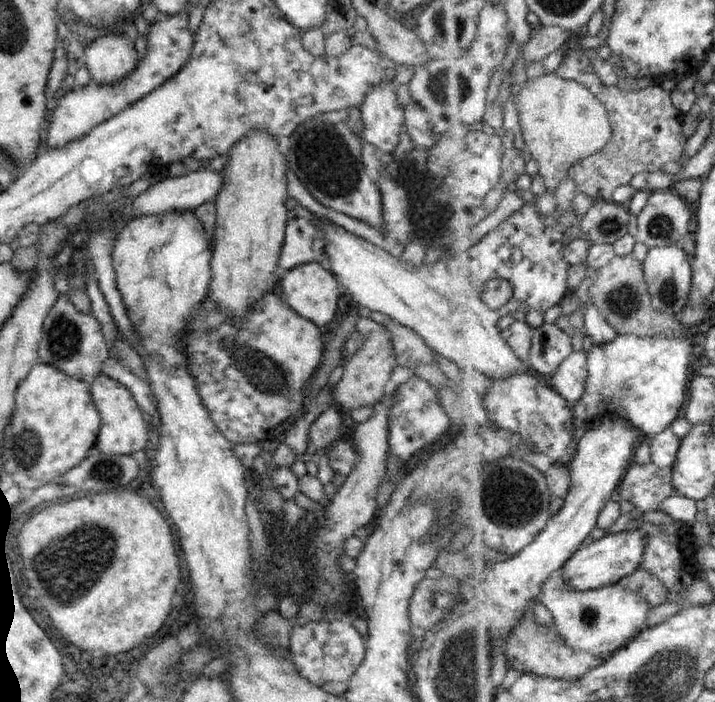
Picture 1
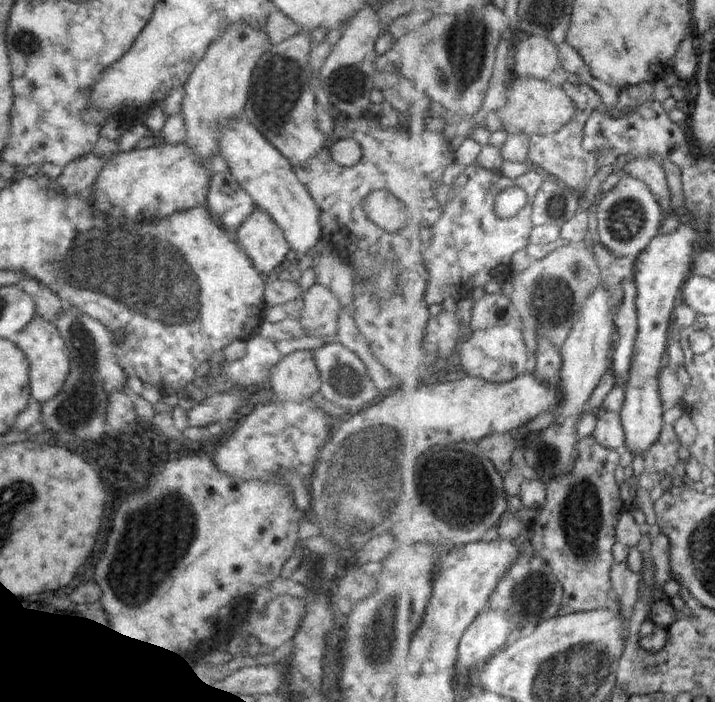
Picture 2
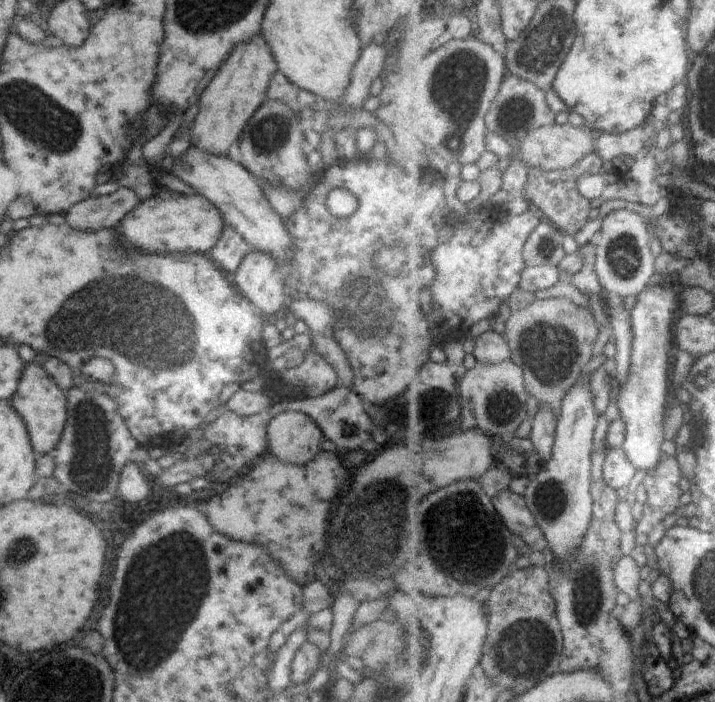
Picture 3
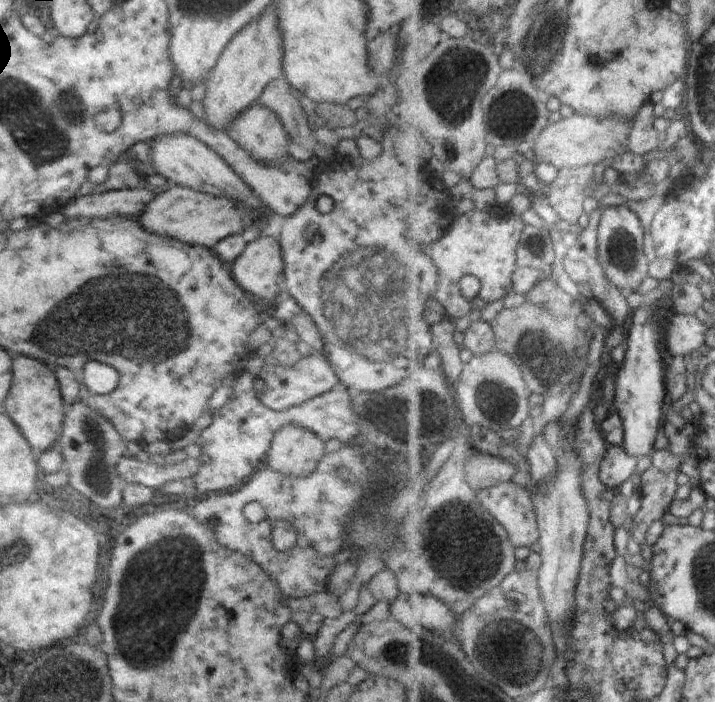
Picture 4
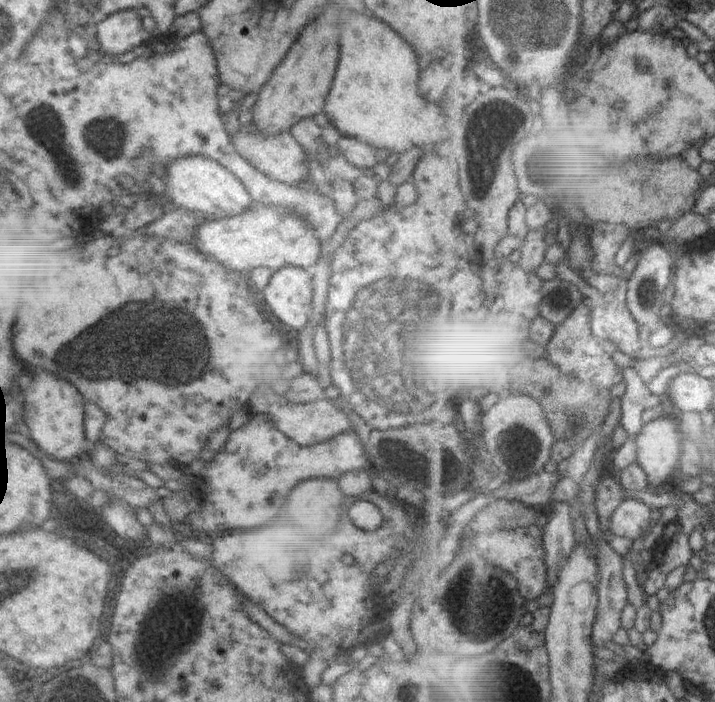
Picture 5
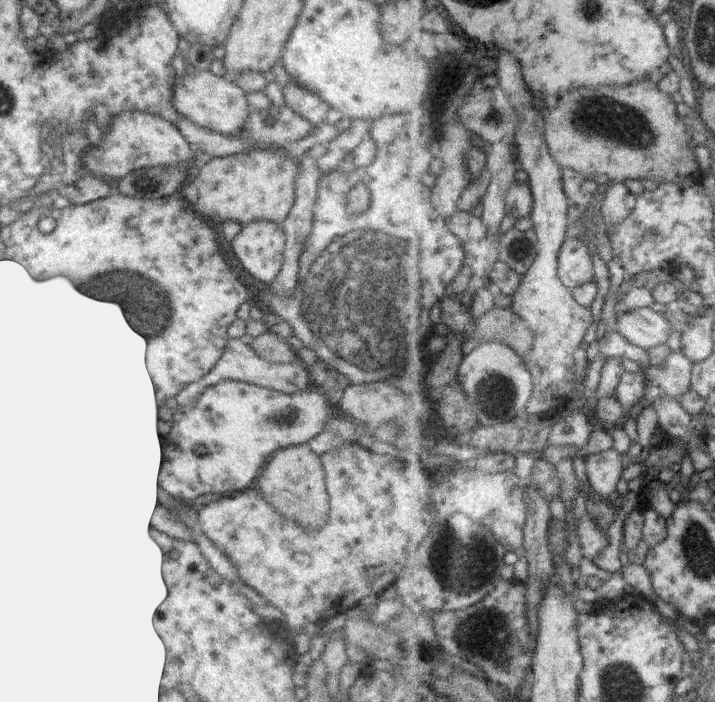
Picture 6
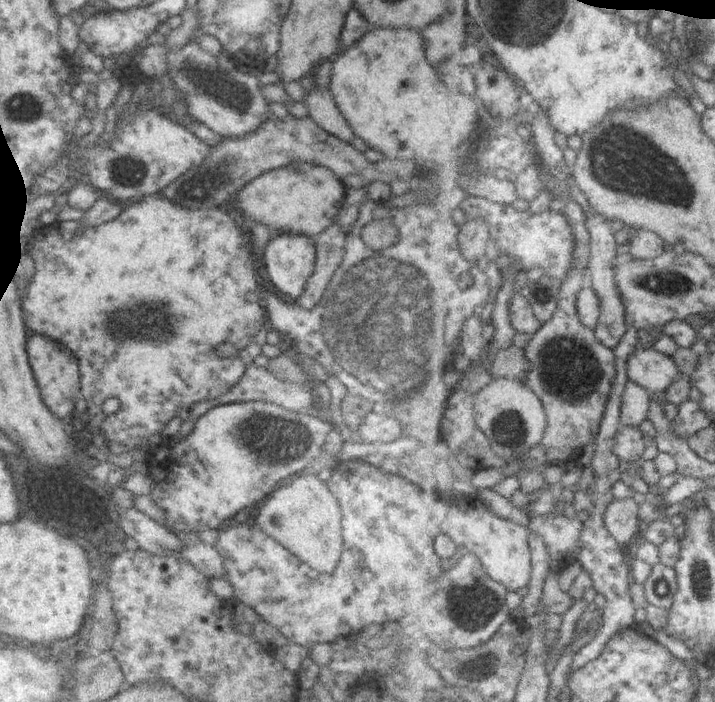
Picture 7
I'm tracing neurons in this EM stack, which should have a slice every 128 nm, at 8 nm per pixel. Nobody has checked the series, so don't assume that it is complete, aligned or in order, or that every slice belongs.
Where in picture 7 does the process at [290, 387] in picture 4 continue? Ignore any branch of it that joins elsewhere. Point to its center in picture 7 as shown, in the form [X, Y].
[258, 384]

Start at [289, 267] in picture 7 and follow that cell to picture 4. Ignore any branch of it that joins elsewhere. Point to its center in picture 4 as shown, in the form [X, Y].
[259, 269]

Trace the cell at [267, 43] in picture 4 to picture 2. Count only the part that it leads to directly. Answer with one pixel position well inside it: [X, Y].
[150, 183]

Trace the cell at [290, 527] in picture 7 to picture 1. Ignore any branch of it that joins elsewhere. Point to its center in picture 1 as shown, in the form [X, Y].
[366, 378]

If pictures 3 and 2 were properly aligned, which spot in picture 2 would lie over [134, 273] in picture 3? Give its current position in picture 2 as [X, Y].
[134, 219]

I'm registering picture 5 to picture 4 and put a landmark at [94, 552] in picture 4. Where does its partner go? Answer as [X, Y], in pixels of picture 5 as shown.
[110, 580]

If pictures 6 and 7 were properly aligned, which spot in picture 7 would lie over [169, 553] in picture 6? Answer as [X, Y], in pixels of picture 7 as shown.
[179, 573]

